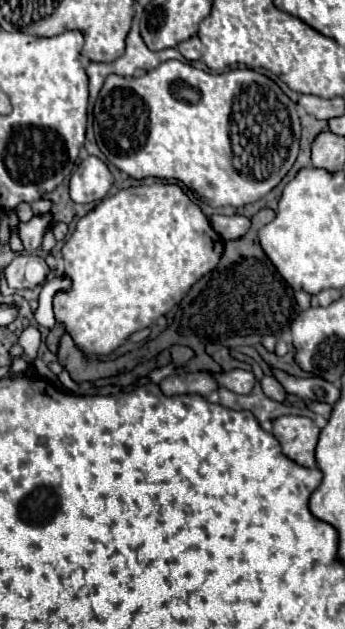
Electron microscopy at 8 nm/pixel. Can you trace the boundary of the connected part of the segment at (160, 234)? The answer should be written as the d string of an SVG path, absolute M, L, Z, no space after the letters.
M153 183L117 191L79 219L73 235L63 247L65 275L73 285L67 293L55 295L57 323L65 325L67 333L87 355L107 355L131 333L149 327L171 311L195 281L217 267L221 253L223 239L211 229L203 211L193 205L177 185Z

